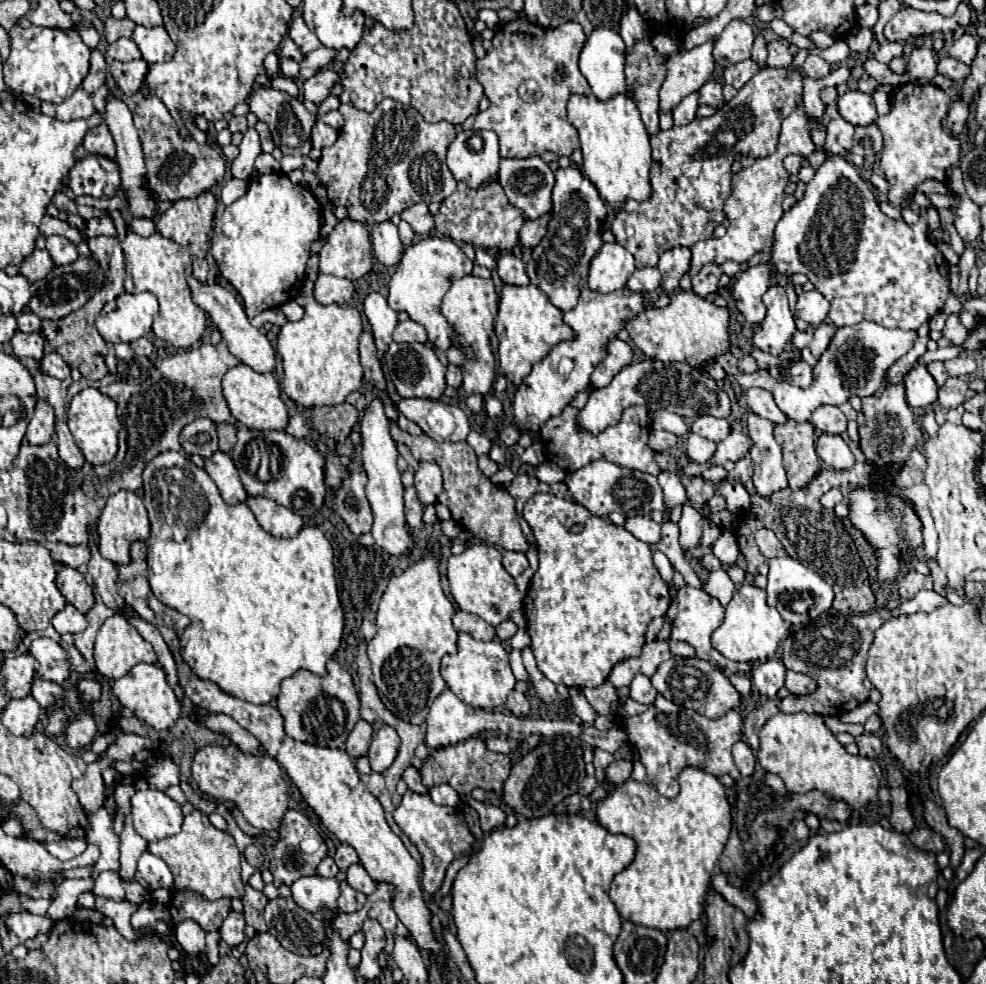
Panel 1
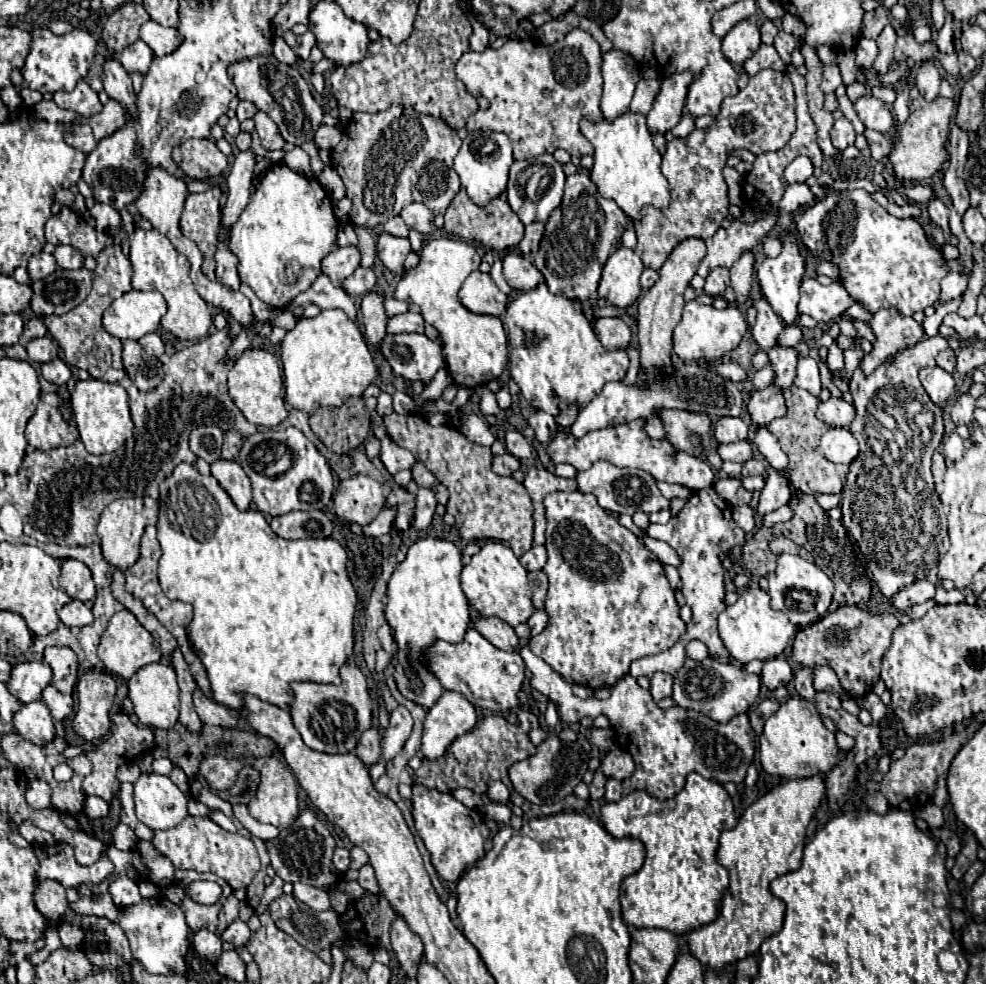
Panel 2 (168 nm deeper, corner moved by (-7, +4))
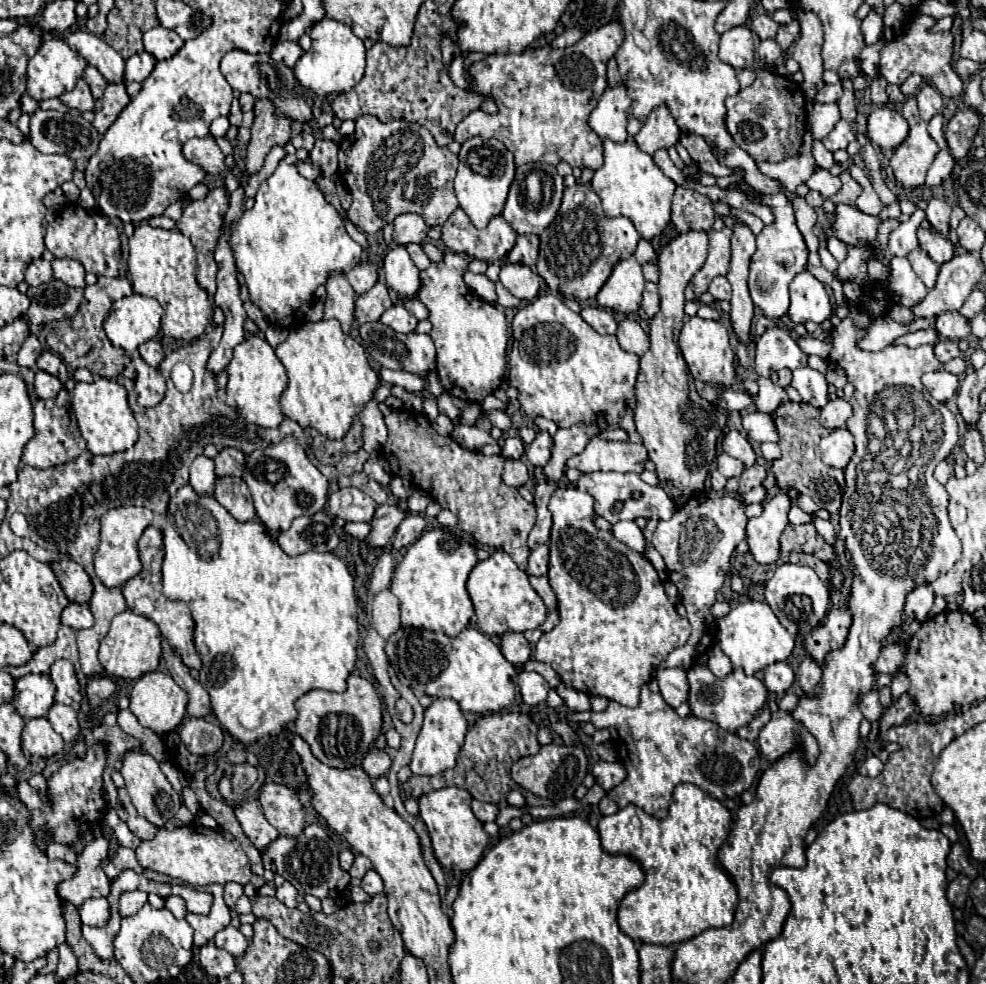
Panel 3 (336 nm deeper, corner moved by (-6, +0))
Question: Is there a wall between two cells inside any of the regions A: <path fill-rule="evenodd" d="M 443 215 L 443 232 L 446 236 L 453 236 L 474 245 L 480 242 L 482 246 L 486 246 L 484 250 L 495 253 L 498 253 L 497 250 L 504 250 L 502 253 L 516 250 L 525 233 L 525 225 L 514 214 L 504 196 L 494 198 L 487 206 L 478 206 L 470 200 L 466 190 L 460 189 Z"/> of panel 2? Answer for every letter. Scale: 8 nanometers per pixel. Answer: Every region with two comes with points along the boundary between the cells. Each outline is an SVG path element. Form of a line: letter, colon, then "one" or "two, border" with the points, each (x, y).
A: one

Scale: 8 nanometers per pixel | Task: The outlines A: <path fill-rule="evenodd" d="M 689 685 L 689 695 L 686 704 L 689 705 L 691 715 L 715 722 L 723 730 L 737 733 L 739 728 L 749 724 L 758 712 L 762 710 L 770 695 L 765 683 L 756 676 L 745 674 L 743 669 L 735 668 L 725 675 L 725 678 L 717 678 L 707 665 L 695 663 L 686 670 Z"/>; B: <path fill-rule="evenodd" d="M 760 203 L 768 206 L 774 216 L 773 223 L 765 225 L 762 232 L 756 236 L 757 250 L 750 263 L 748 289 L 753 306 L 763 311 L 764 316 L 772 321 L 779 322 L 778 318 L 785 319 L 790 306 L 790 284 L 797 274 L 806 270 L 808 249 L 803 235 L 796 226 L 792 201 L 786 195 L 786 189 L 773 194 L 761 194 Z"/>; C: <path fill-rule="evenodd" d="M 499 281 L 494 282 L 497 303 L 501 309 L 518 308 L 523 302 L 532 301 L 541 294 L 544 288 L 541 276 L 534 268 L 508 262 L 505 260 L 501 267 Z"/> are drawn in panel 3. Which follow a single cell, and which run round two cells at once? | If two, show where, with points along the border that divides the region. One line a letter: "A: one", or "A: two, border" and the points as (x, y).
A: one
B: one
C: two, border (499, 280), (509, 291), (523, 301)

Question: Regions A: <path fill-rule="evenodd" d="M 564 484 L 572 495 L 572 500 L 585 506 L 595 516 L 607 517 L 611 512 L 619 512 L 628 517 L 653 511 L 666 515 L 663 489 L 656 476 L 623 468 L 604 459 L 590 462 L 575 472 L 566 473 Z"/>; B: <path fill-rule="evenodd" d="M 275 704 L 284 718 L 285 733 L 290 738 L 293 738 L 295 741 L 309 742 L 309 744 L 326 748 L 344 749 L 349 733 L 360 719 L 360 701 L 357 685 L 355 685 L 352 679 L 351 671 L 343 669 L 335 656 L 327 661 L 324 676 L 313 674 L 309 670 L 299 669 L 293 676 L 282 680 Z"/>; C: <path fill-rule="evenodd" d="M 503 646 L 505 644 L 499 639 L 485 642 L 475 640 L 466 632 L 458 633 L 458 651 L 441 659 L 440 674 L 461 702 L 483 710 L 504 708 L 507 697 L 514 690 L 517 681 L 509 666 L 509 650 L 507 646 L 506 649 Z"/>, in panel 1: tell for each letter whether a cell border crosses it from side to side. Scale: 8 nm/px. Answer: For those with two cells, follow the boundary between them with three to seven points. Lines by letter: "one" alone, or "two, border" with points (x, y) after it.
A: one
B: one
C: one

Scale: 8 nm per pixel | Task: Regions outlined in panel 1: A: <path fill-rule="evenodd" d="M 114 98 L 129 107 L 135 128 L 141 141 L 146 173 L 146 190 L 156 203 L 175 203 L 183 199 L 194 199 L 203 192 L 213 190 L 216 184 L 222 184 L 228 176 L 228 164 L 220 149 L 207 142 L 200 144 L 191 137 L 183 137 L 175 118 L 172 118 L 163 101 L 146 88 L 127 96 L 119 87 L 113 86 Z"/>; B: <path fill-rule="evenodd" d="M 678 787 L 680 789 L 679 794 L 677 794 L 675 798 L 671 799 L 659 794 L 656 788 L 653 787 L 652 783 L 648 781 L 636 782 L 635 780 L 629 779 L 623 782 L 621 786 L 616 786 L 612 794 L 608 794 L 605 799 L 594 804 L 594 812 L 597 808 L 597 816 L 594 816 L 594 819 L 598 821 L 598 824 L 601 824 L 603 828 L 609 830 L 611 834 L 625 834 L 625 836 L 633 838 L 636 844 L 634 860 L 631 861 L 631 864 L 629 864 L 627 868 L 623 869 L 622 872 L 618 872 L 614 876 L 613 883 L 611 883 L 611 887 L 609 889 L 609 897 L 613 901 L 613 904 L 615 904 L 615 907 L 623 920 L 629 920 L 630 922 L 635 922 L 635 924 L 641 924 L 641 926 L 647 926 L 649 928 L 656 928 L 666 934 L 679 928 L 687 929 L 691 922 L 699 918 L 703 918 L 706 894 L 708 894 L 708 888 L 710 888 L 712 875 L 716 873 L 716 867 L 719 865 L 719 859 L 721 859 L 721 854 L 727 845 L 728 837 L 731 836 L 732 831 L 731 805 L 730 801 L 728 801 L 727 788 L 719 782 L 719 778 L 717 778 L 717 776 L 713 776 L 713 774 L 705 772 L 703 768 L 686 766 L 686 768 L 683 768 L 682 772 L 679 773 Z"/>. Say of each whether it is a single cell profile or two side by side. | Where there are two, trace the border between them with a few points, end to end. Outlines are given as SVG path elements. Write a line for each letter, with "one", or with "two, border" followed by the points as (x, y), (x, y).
A: one
B: one

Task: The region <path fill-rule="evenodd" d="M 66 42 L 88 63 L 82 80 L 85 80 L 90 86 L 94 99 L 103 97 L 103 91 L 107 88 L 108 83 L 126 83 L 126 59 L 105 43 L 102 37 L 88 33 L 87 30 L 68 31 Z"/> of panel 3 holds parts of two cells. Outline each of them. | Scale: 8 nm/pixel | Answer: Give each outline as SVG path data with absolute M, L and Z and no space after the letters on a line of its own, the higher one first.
M87 30L67 32L69 47L85 58L88 65L95 66L99 73L111 84L126 83L126 59L122 58L102 37L88 33Z
M88 65L85 67L82 80L85 80L88 86L90 86L94 99L103 97L103 91L107 88L108 82L103 78L95 66Z

